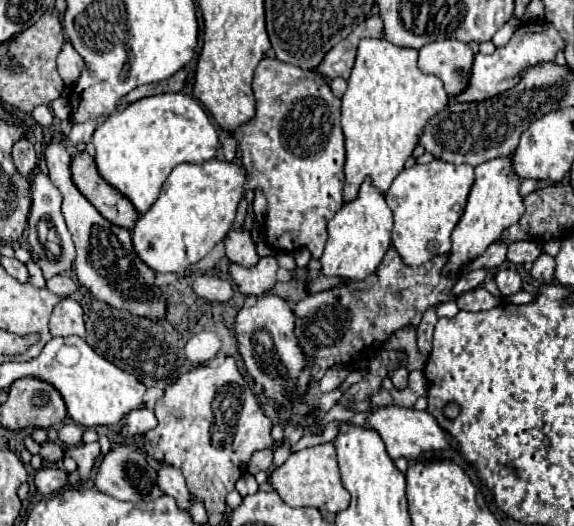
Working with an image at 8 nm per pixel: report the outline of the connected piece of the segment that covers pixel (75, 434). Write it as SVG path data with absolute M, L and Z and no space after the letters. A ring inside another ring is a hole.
M68 423L68 425L64 425L64 427L58 431L58 437L60 437L60 441L62 441L64 445L76 447L76 445L82 441L82 433L84 433L84 429L82 429L80 425Z

